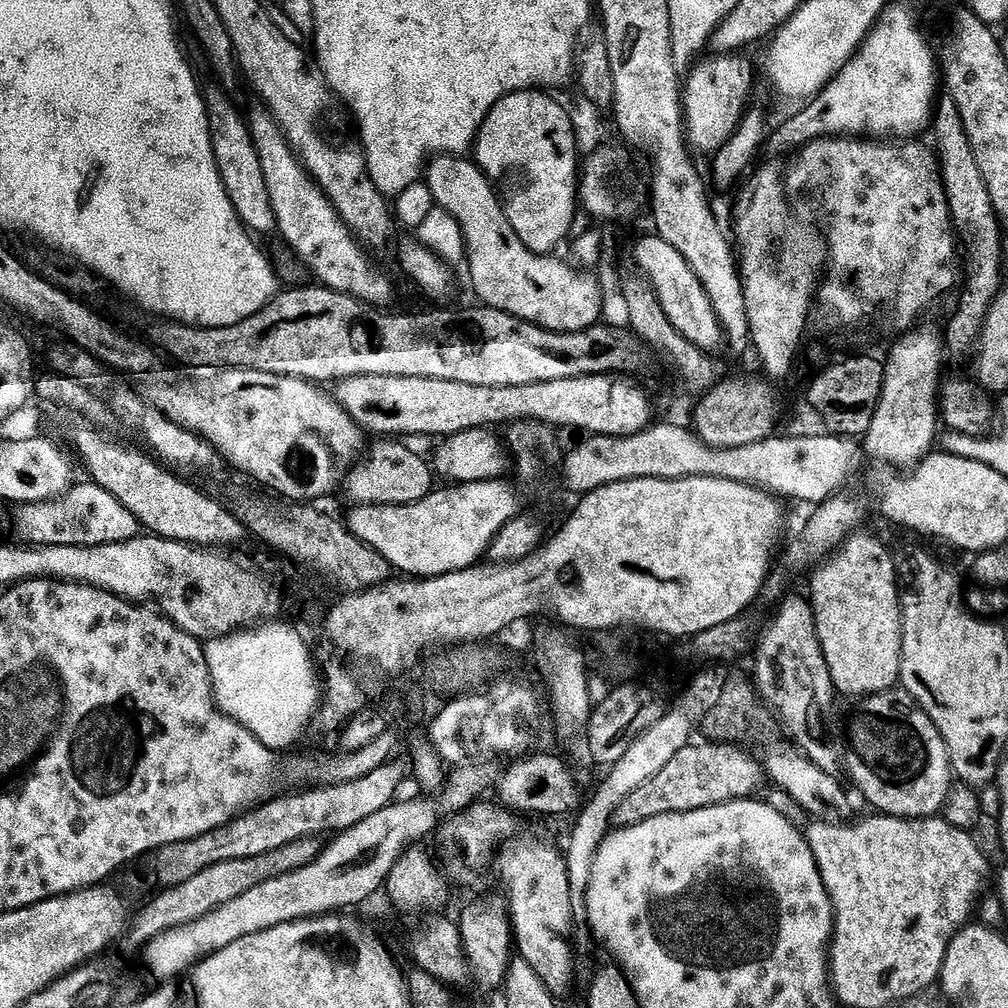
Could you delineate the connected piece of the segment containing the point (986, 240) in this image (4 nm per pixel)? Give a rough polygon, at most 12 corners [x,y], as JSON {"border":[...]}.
{"border":[[951,98],[935,105],[948,208],[969,234],[946,348],[980,343],[1000,285],[1001,221]]}

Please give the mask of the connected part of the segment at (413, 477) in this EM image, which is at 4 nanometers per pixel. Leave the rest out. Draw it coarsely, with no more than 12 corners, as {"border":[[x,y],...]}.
{"border":[[376,443],[347,473],[353,505],[413,504],[433,491],[427,459]]}

